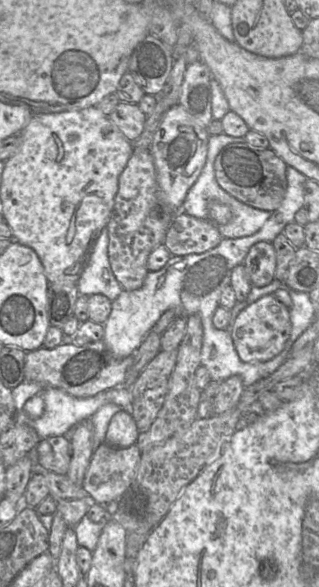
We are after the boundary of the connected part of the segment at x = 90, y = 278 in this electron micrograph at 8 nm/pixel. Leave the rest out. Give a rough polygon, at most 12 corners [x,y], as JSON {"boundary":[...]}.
{"boundary":[[105,227],[80,274],[80,295],[123,291],[110,266]]}

